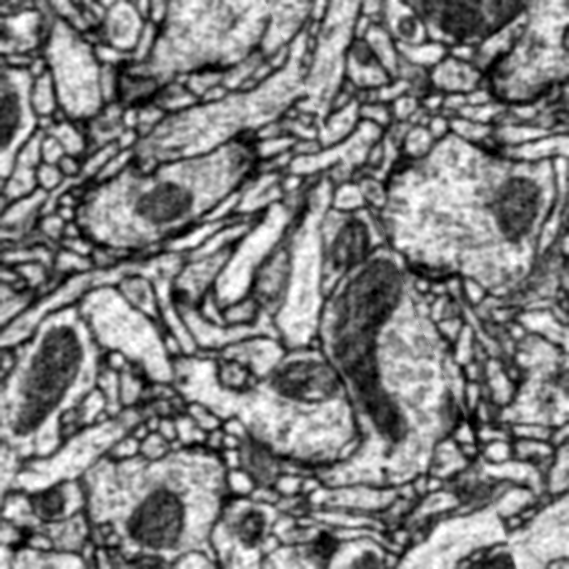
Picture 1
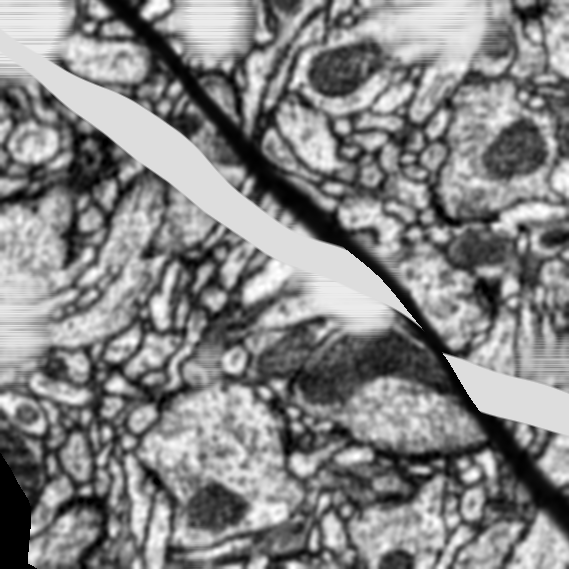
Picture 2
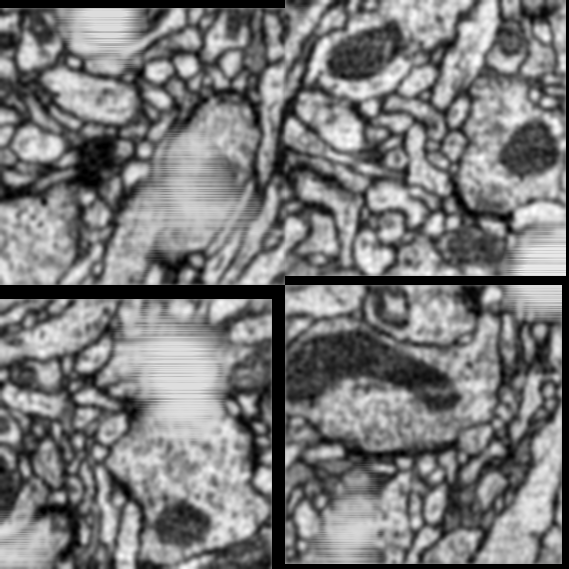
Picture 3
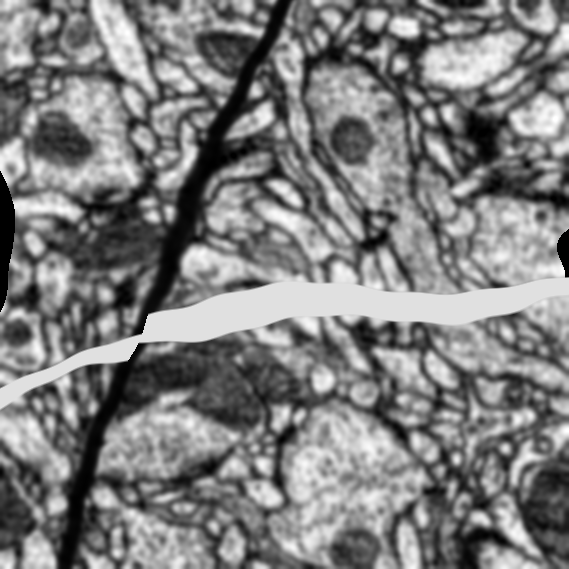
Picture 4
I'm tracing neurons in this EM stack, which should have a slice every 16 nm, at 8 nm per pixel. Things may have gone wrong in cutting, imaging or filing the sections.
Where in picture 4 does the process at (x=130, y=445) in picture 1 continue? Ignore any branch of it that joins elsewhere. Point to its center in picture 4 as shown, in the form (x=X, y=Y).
(x=133, y=101)

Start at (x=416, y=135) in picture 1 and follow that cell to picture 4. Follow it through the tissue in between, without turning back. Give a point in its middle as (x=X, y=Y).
(x=424, y=448)

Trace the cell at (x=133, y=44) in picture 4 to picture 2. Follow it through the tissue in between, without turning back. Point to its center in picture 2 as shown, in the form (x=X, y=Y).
(x=445, y=73)

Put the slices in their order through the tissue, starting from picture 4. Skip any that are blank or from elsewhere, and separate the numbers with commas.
4, 3, 2, 1

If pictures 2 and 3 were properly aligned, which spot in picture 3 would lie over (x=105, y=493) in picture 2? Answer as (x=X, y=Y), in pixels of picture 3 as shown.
(x=78, y=502)

